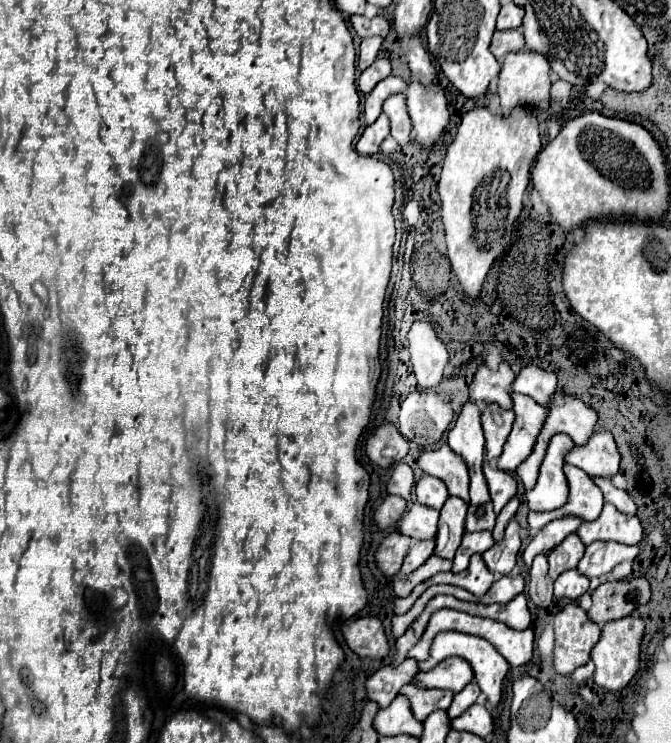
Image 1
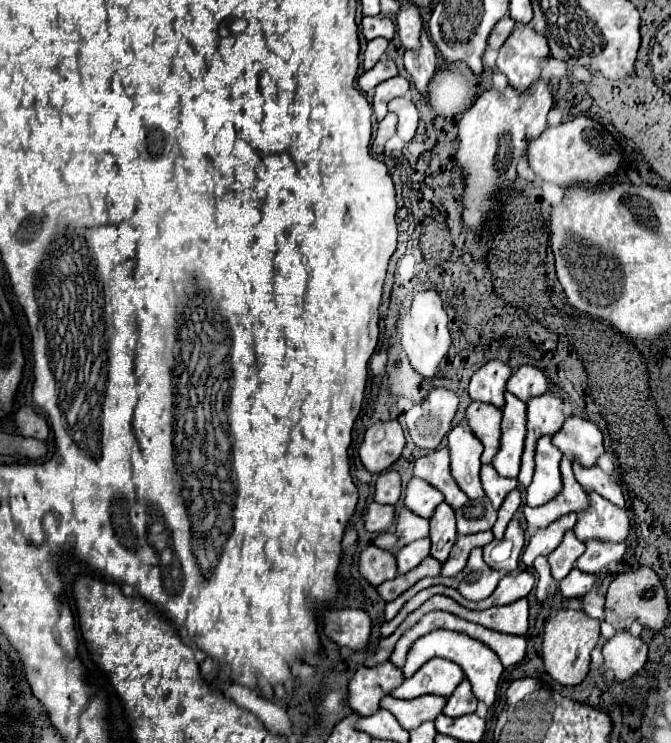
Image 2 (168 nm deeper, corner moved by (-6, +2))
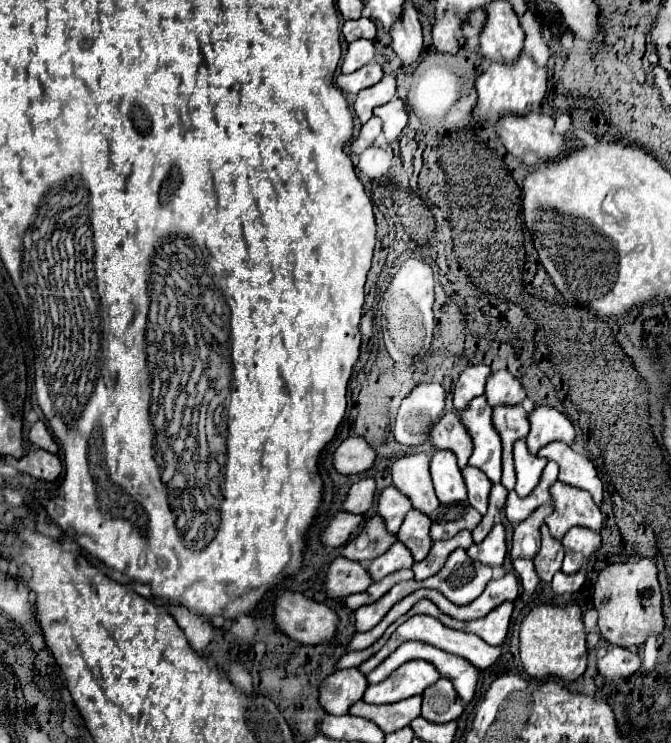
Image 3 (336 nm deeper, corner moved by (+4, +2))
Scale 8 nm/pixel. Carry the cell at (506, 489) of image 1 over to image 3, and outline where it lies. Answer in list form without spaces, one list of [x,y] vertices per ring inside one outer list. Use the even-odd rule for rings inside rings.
[[[465,467],[465,469],[461,469],[461,473],[463,473],[465,485],[467,485],[467,501],[469,501],[481,515],[485,515],[491,481],[487,479],[485,473],[477,471],[475,467]]]

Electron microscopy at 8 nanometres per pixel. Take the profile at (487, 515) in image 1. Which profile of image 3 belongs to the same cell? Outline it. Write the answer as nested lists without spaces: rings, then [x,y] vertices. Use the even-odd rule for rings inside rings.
[[[459,501],[439,505],[437,511],[429,513],[429,519],[431,519],[429,537],[433,541],[439,541],[439,539],[451,539],[461,529],[473,531],[473,527],[481,521],[481,513],[475,511],[467,501]]]

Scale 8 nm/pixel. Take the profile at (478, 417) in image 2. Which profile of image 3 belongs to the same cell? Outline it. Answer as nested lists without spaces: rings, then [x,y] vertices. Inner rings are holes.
[[[451,411],[437,421],[429,441],[433,445],[433,451],[443,451],[443,449],[453,451],[457,455],[457,463],[461,469],[467,465],[469,455],[473,451],[473,441],[467,435],[465,427],[461,425],[457,411]]]

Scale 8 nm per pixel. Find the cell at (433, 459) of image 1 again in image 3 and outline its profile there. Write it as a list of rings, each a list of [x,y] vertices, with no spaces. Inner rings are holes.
[[[411,453],[399,457],[391,467],[393,485],[403,491],[405,497],[409,497],[413,509],[425,515],[439,505],[429,475],[429,459],[431,457],[427,453]]]

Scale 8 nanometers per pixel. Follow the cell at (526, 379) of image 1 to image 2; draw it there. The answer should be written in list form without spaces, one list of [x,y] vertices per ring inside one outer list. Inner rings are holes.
[[[533,365],[519,367],[517,371],[513,371],[513,375],[507,381],[507,391],[511,391],[521,401],[539,397],[539,395],[547,393],[547,389],[549,389],[549,381],[547,381],[543,369],[533,367]]]

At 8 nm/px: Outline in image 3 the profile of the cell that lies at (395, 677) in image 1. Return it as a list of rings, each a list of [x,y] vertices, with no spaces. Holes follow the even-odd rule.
[[[359,669],[335,671],[319,685],[319,705],[329,715],[345,715],[363,697],[365,689],[367,681]]]

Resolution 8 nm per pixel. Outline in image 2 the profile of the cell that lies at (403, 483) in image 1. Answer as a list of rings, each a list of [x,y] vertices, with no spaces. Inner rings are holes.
[[[389,471],[383,473],[377,479],[377,489],[375,489],[375,501],[377,503],[387,503],[387,505],[395,505],[401,499],[401,475],[397,471]]]

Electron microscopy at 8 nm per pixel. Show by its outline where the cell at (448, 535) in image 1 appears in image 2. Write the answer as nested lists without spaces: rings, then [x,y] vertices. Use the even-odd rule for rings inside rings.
[[[441,503],[431,521],[431,531],[429,531],[429,539],[431,539],[431,557],[439,559],[441,563],[447,561],[447,555],[451,553],[451,547],[457,539],[457,531],[455,531],[455,511],[449,503]]]

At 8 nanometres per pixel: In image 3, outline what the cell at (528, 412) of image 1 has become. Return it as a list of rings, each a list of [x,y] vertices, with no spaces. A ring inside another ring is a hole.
[[[477,397],[465,407],[465,411],[459,411],[461,423],[465,423],[465,429],[469,431],[469,437],[473,439],[473,455],[469,457],[471,467],[481,469],[491,483],[501,481],[501,439],[493,427],[491,421],[491,407],[485,401],[485,397]]]

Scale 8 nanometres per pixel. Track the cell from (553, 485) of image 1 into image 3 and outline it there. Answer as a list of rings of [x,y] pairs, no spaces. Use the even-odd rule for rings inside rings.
[[[521,439],[513,445],[513,461],[515,461],[515,473],[517,473],[515,491],[517,495],[525,497],[529,495],[529,491],[533,491],[533,487],[537,487],[547,459],[531,455],[525,447],[525,441]]]

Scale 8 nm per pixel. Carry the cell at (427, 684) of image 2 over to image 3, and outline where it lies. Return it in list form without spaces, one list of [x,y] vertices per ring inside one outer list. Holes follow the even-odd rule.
[[[425,661],[405,663],[397,671],[393,671],[389,679],[381,681],[379,685],[369,685],[363,695],[363,701],[373,705],[397,703],[401,699],[421,695],[437,679],[439,679],[439,673],[429,663]]]

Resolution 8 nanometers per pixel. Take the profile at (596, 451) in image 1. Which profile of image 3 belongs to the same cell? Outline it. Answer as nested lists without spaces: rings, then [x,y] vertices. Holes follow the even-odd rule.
[[[535,407],[529,413],[529,427],[531,429],[525,437],[525,443],[533,455],[551,441],[563,441],[567,445],[573,445],[575,429],[571,421],[553,407]]]

